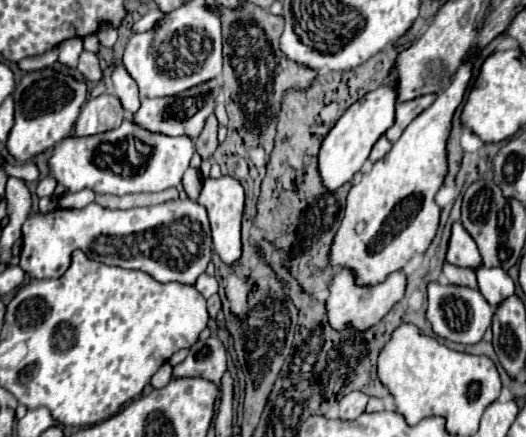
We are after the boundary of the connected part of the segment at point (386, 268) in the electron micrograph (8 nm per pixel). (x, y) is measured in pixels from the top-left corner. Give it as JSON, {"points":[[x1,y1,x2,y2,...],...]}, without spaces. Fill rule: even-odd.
{"points":[[471,48,451,86,405,128,391,152,375,162,349,190,345,218,331,246,331,264,355,270,359,284,383,282,391,272,401,270,415,254,423,254,429,248,439,228,441,208,435,204,435,194,447,176,447,138,451,120,463,102,475,60,477,50],[407,198,411,198,411,204,401,204]]}

